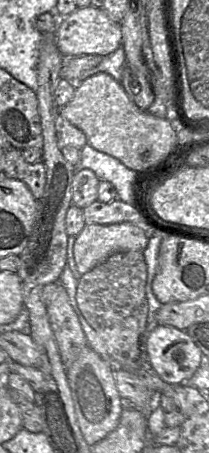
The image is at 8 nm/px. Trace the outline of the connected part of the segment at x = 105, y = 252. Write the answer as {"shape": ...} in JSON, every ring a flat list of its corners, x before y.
{"shape":[[130,222,86,224,74,240,76,270,83,275,115,253,143,252,148,240,145,232]]}

